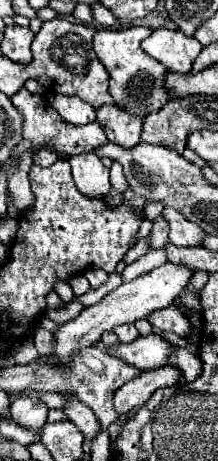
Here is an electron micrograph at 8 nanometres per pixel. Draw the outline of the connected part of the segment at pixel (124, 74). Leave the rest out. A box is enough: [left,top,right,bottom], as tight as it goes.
[93,26,167,116]

